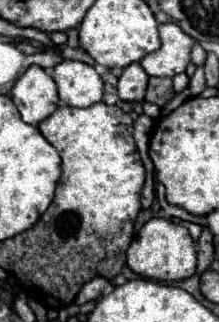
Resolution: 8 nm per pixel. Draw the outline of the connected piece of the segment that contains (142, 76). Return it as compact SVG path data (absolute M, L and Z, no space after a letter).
M131 63L119 75L119 85L117 85L119 99L123 99L123 101L143 101L147 81L149 81L149 75L143 71L143 67L139 63Z

